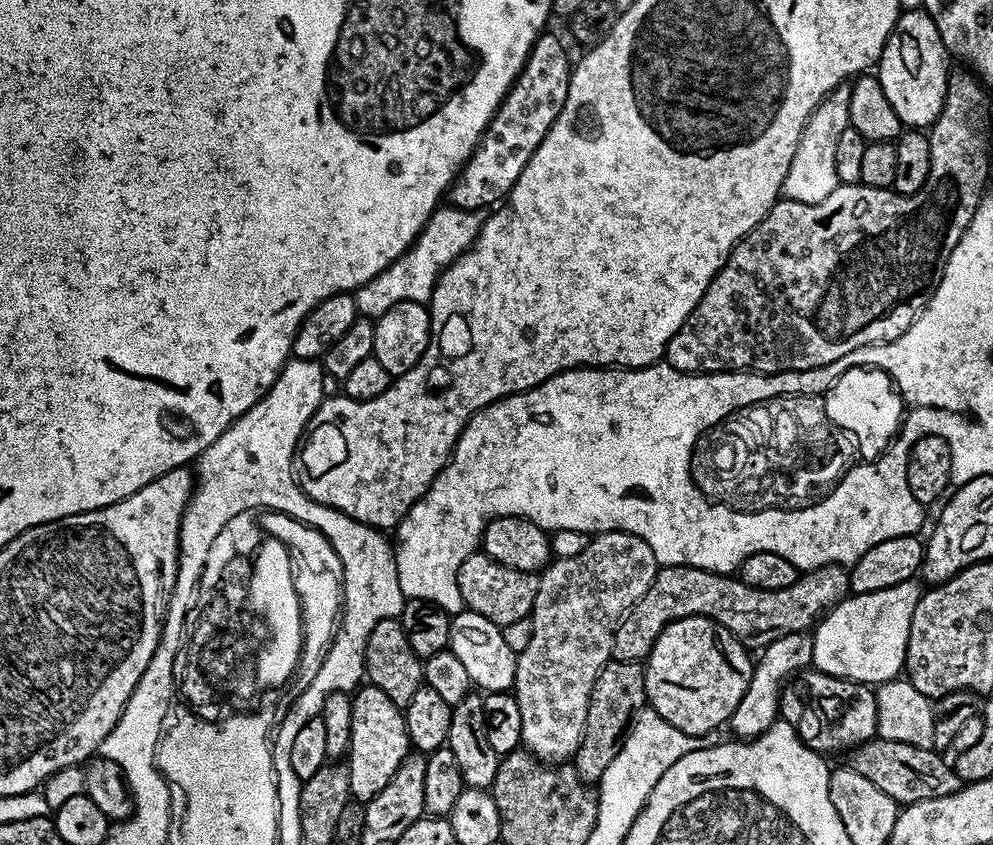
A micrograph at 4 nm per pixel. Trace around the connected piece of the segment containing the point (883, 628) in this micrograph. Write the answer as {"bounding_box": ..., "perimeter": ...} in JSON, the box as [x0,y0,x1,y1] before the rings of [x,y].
{"bounding_box":[813,578,923,686],"perimeter":[[[913,578],[870,594],[859,592],[845,597],[813,629],[813,667],[832,677],[869,686],[895,679],[903,671],[910,620],[923,593],[923,585]]]}

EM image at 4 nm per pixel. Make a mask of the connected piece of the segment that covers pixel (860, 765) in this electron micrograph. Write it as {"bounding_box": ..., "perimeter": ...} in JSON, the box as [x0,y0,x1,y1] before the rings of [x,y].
{"bounding_box":[850,738,962,806],"perimeter":[[[873,738],[857,748],[851,749],[850,767],[858,770],[862,778],[870,778],[882,794],[886,794],[897,805],[903,806],[914,802],[926,802],[930,798],[946,798],[946,794],[960,791],[962,782],[952,769],[951,763],[943,760],[939,751],[932,748],[910,746],[910,742],[890,742]]]}

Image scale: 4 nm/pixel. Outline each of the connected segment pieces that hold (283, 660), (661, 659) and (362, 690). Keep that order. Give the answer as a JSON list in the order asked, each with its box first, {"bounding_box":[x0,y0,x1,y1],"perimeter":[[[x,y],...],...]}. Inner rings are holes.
[{"bounding_box":[218,542,304,692],"perimeter":[[[268,542],[264,550],[260,552],[260,562],[256,568],[256,576],[252,582],[252,594],[246,594],[230,612],[228,622],[218,629],[218,634],[238,634],[246,642],[246,652],[250,658],[242,658],[248,686],[252,686],[252,692],[265,692],[266,686],[276,682],[286,682],[289,676],[289,669],[296,665],[300,657],[296,652],[298,648],[298,634],[301,628],[298,620],[302,616],[304,608],[304,598],[300,596],[298,588],[294,586],[290,578],[290,556],[284,554],[282,546],[276,542]],[[283,628],[288,628],[290,633],[284,640],[284,652],[286,657],[278,649],[269,646],[264,635],[267,632],[280,632]],[[262,652],[262,658],[258,654]]]},{"bounding_box":[644,616,754,736],"perimeter":[[[691,616],[666,625],[644,664],[647,703],[682,734],[706,736],[729,723],[752,681],[754,660],[749,649],[716,620]]]},{"bounding_box":[346,684,409,802],"perimeter":[[[372,684],[357,687],[352,696],[350,746],[346,757],[352,796],[360,802],[374,799],[382,786],[394,778],[394,770],[402,766],[409,751],[408,731],[401,705],[390,702],[390,698],[386,698],[386,694]]]}]

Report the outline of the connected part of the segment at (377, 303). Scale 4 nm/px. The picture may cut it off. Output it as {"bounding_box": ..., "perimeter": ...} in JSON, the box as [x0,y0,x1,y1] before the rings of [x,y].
{"bounding_box":[356,206,484,318],"perimeter":[[[438,206],[430,214],[416,240],[401,254],[382,274],[370,278],[361,288],[357,288],[356,311],[361,316],[375,318],[386,314],[390,306],[398,302],[418,302],[427,305],[432,299],[432,291],[436,279],[454,261],[471,248],[478,238],[481,226],[484,225],[484,216],[479,211],[451,206]]]}

